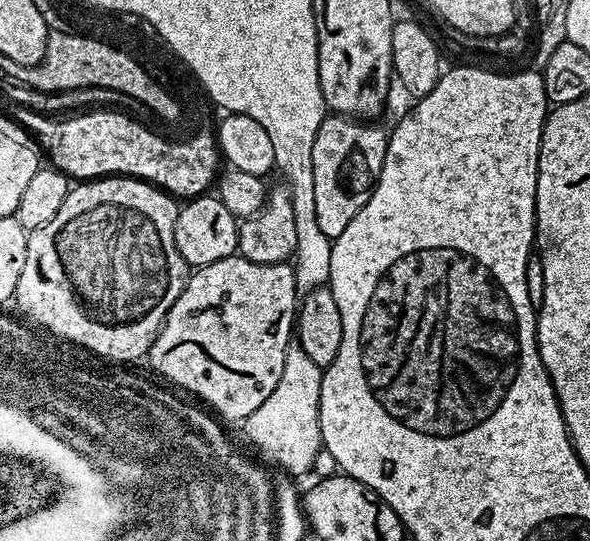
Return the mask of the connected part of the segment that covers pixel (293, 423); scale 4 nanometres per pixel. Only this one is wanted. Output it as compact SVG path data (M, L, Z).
M292 343L284 355L284 371L276 391L252 411L244 422L246 437L271 461L290 473L306 473L323 448L320 431L320 387L323 366L312 363L308 354L297 343Z

